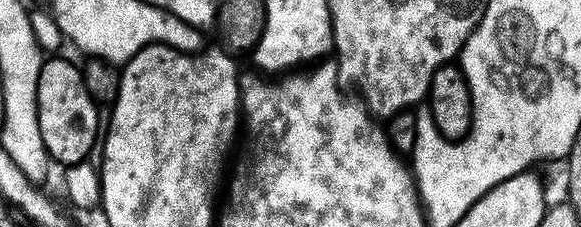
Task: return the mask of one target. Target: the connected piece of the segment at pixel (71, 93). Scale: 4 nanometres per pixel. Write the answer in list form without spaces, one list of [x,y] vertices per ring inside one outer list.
[[[46,59],[41,66],[39,82],[37,83],[37,117],[39,118],[39,134],[43,138],[45,147],[52,159],[58,160],[63,165],[78,164],[80,160],[86,159],[93,147],[99,144],[99,132],[97,136],[97,112],[98,105],[94,104],[92,98],[87,94],[87,86],[83,86],[81,69],[69,60]]]

